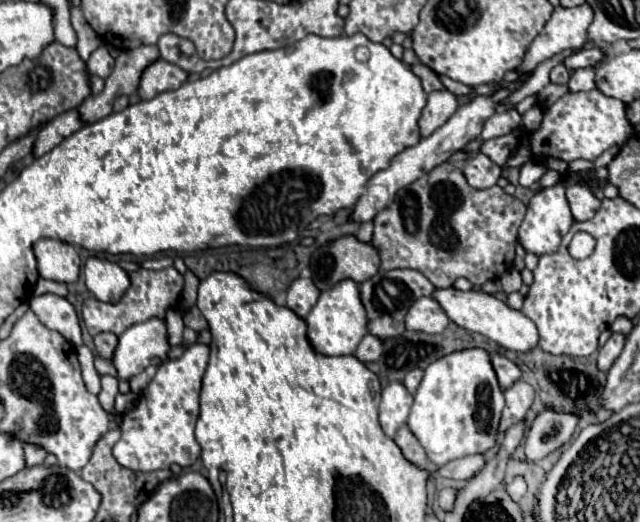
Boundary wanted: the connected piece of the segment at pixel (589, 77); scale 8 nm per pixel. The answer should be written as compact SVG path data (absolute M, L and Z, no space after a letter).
M582 68L580 72L574 72L568 82L568 90L572 94L576 92L588 92L594 88L594 70L592 68Z

